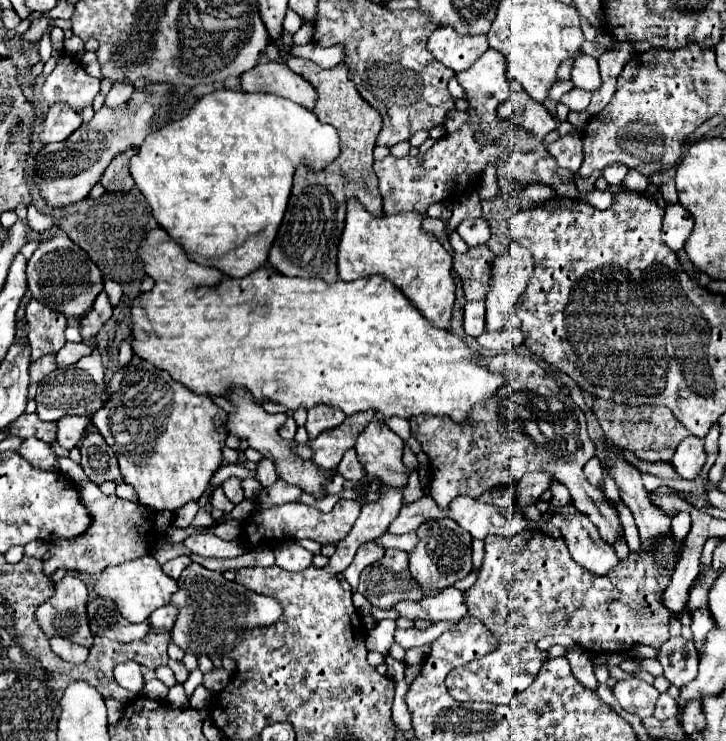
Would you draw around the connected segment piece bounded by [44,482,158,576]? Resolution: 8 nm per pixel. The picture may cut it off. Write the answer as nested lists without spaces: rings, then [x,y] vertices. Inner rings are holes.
[[[94,482],[80,486],[80,498],[92,516],[92,524],[76,540],[56,540],[50,544],[50,558],[44,562],[44,572],[48,576],[58,568],[84,574],[100,574],[106,566],[142,558],[152,552],[152,540],[158,538],[154,528],[158,512],[140,502],[126,502],[116,494],[106,496]]]

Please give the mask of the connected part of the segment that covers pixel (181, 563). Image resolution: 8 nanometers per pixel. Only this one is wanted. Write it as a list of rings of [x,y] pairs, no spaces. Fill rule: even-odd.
[[[178,556],[178,558],[168,560],[168,562],[162,566],[162,570],[164,570],[170,578],[178,580],[178,576],[182,574],[182,570],[184,570],[190,562],[192,562],[192,560],[190,560],[190,556]]]

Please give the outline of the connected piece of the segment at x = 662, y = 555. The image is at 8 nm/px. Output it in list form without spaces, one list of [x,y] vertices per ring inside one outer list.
[[[522,530],[516,536],[488,536],[484,538],[486,556],[482,562],[482,570],[472,588],[464,590],[464,602],[468,606],[468,614],[478,618],[494,636],[500,646],[492,654],[468,662],[446,676],[446,688],[452,698],[458,702],[490,702],[490,704],[510,704],[510,700],[526,690],[534,680],[542,660],[546,654],[536,650],[536,642],[544,636],[568,634],[574,636],[574,642],[588,652],[626,652],[632,644],[648,644],[652,648],[660,648],[668,640],[668,620],[670,612],[662,606],[660,594],[666,590],[672,570],[674,570],[674,552],[680,552],[682,546],[676,546],[672,538],[656,550],[654,556],[640,550],[640,554],[630,554],[628,560],[622,560],[608,578],[596,578],[588,574],[582,566],[572,562],[566,544],[562,538],[550,538],[540,530]]]

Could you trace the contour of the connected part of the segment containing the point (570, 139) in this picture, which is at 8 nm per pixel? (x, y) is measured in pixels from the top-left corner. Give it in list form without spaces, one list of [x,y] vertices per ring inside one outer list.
[[[578,130],[568,136],[562,136],[554,144],[548,144],[546,148],[562,168],[568,168],[570,172],[576,172],[580,168],[580,164],[582,164],[582,136]]]

